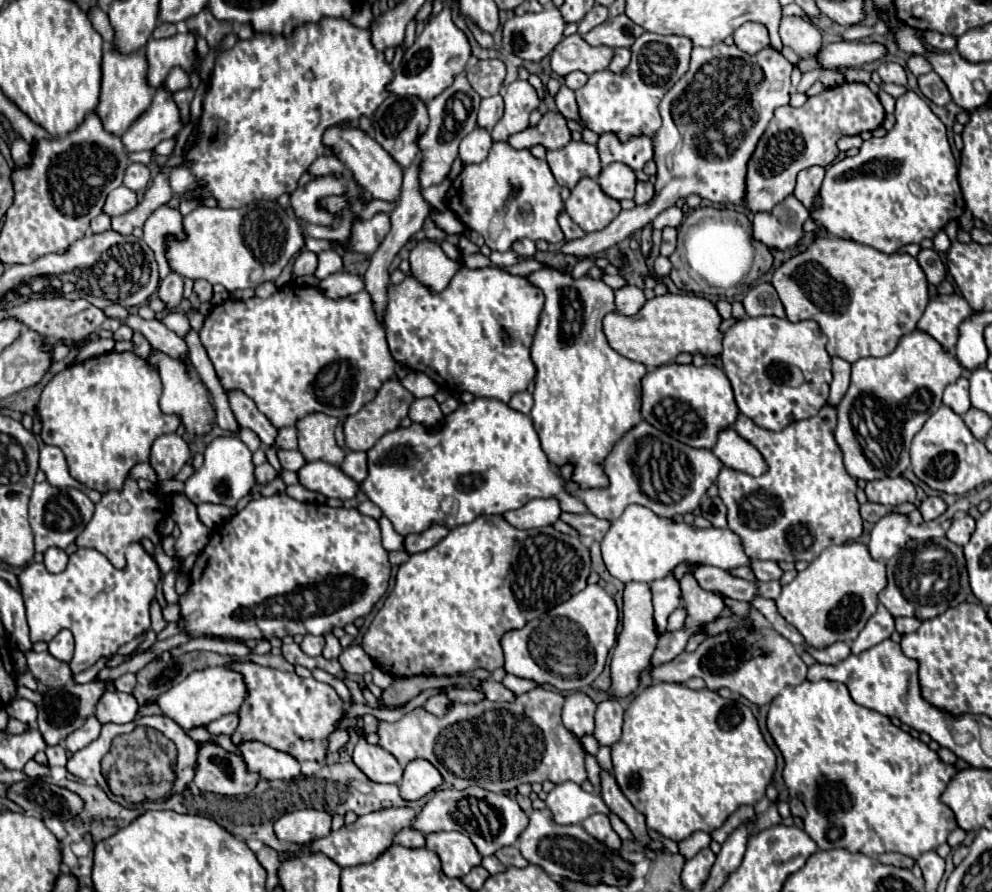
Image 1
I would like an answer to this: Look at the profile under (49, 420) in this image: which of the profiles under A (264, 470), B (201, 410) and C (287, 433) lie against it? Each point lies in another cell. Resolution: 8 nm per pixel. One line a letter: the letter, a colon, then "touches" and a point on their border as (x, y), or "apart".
A: apart
B: touches (160, 385)
C: apart

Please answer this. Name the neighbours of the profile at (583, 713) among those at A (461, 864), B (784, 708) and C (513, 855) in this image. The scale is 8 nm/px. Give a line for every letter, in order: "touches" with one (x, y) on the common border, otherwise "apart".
A: apart
B: apart
C: apart

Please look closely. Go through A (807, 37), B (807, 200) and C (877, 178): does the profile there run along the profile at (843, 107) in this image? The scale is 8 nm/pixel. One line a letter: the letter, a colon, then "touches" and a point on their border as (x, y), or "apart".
A: apart
B: touches (802, 170)
C: touches (833, 162)

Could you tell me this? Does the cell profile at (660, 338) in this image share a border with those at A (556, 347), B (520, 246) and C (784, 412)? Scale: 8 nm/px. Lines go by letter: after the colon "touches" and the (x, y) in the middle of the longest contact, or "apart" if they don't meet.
A: touches (613, 348)
B: apart
C: touches (721, 344)

